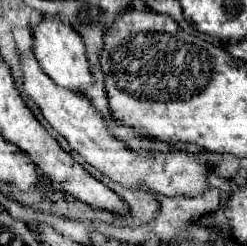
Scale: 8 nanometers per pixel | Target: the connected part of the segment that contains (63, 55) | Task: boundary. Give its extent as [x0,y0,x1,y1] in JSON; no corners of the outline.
[32,17,94,95]

